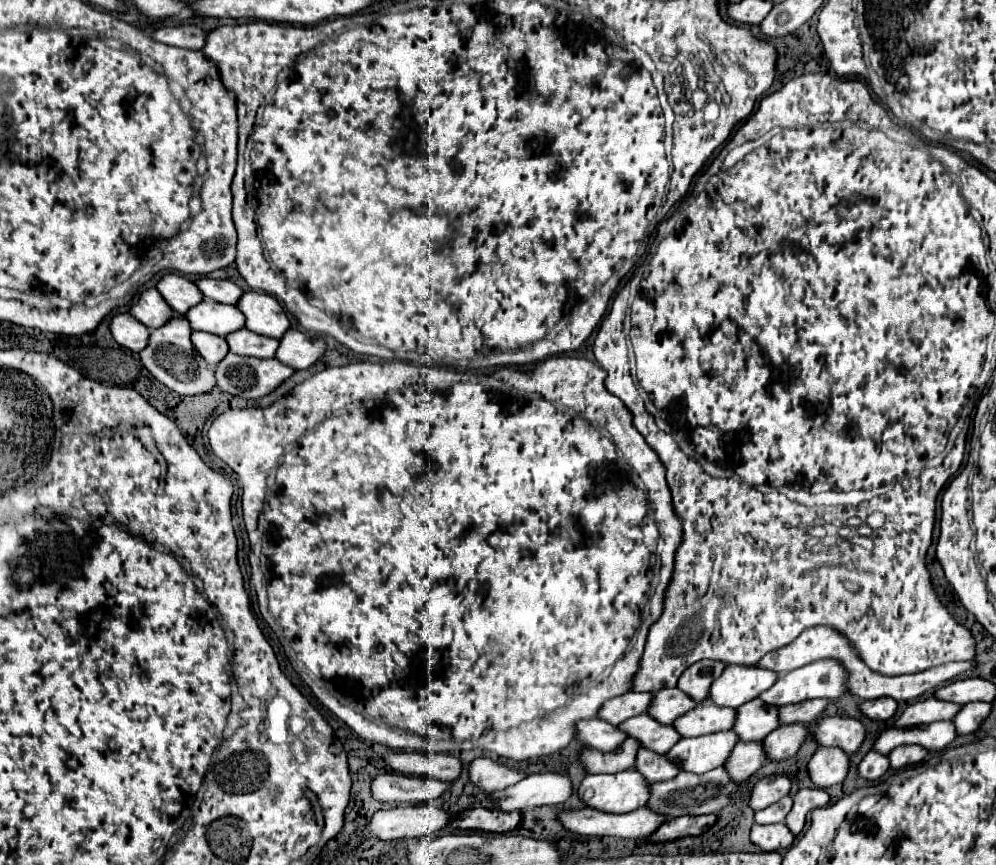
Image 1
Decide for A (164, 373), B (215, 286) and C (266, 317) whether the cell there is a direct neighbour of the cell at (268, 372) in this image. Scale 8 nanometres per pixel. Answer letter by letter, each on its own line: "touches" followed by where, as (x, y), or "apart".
A: touches (214, 376)
B: apart
C: apart

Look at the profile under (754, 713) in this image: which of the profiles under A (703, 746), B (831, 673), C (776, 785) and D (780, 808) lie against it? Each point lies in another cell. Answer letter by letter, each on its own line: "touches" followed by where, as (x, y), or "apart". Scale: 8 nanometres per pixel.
A: touches (736, 733)
B: touches (768, 704)
C: apart
D: apart

